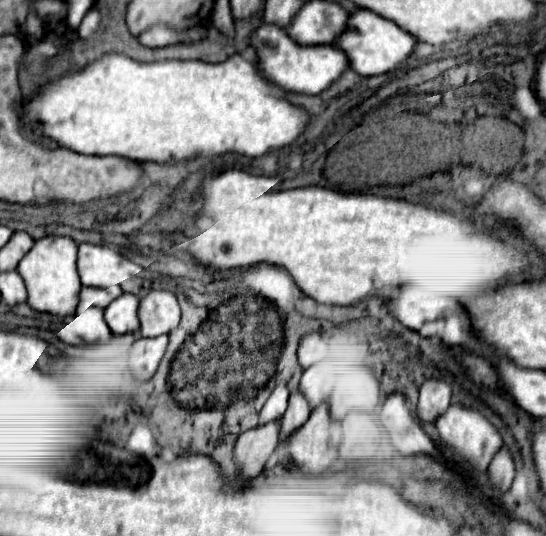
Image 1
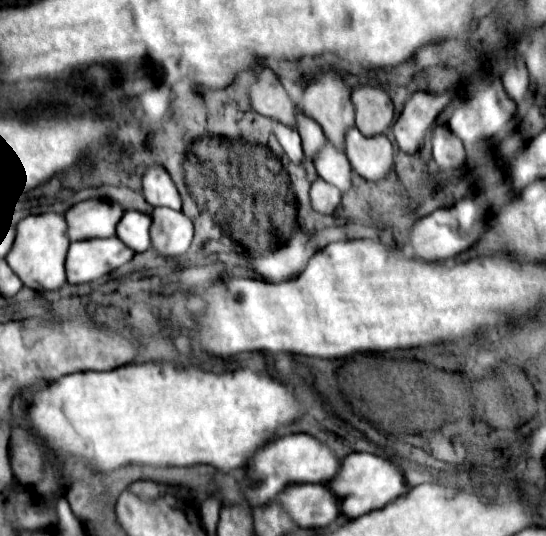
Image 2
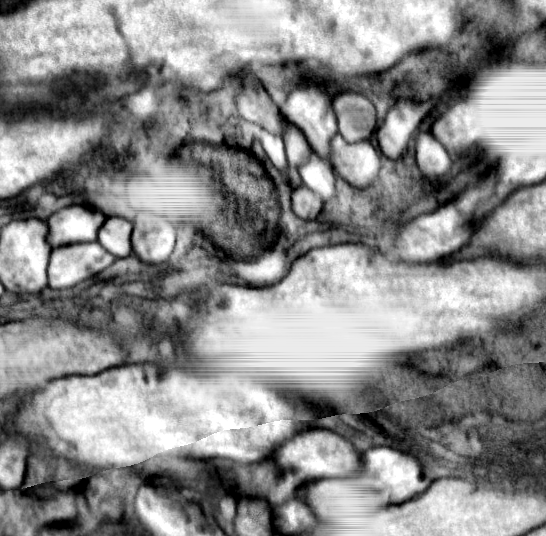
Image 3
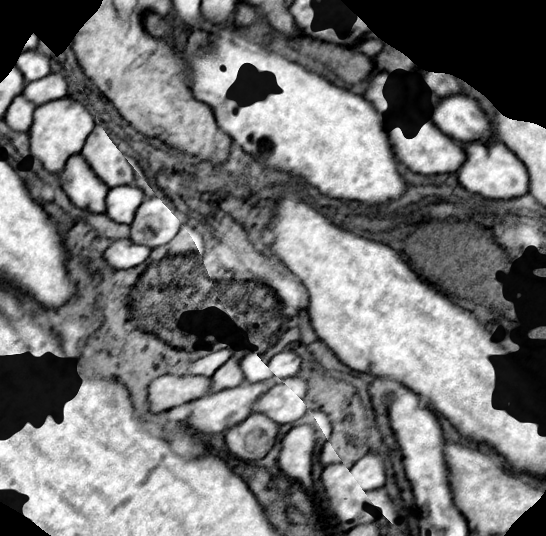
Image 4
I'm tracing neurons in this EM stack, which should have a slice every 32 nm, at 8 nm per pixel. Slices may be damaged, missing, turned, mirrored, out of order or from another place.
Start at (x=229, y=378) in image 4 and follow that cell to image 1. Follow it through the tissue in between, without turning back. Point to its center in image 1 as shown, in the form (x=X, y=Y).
(x=297, y=414)

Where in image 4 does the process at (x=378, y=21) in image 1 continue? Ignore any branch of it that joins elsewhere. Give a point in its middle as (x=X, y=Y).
(x=493, y=172)

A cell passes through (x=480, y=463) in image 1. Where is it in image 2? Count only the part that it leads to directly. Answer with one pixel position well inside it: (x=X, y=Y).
(x=487, y=113)

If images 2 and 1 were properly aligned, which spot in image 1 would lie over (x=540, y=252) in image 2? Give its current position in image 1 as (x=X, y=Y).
(x=527, y=294)

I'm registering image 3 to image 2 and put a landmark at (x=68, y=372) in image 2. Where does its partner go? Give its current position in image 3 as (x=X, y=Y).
(x=51, y=377)

